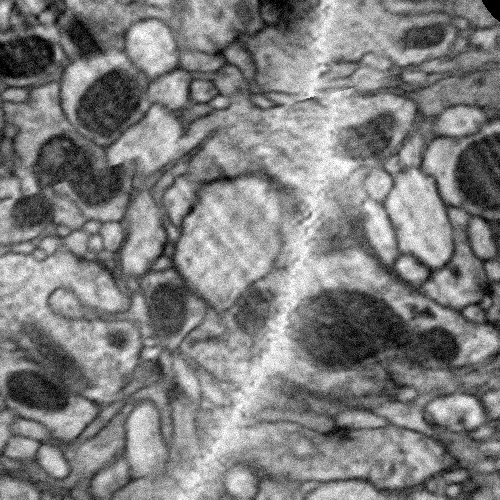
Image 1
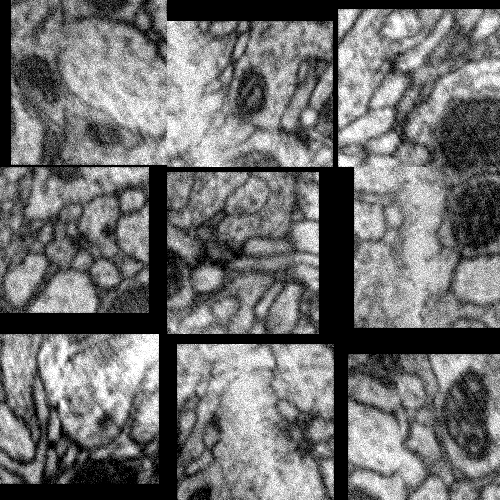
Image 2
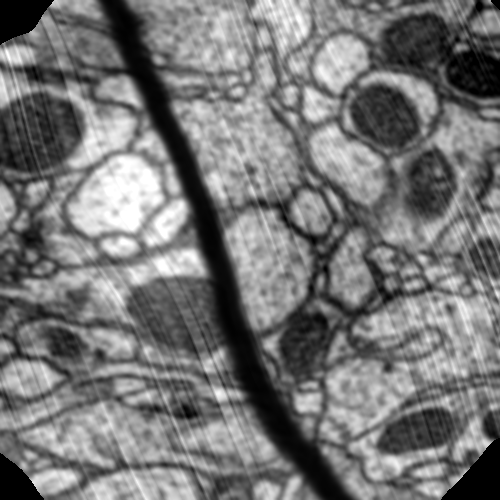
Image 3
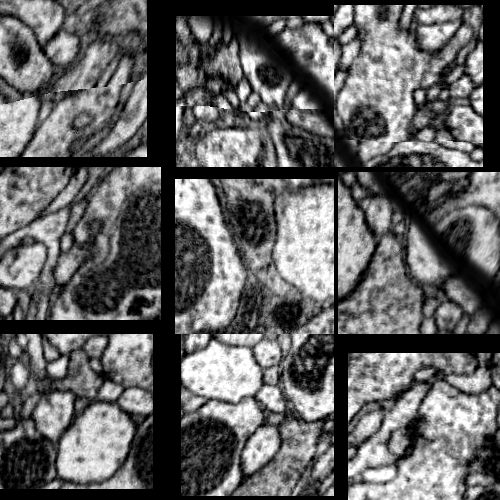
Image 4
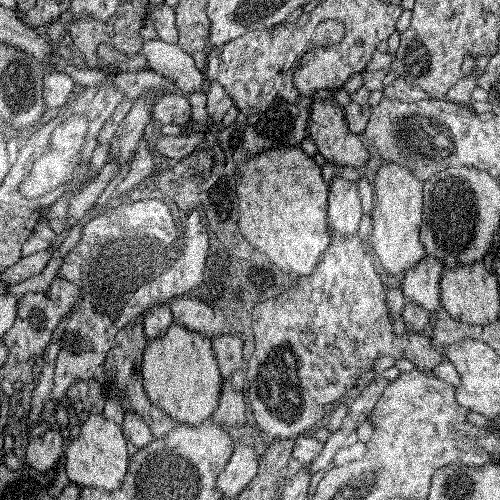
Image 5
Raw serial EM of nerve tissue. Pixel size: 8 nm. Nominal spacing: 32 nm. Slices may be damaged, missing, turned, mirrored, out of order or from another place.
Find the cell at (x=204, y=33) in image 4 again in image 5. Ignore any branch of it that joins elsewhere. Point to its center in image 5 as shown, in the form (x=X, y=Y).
(x=170, y=62)

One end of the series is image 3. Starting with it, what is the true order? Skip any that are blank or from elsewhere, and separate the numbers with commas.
3, 5, 2, 1, 4

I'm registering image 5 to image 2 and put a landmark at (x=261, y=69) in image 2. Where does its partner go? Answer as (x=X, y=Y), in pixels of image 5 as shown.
(x=428, y=47)

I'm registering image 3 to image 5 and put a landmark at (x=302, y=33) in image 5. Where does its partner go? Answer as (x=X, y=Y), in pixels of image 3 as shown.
(x=434, y=372)

